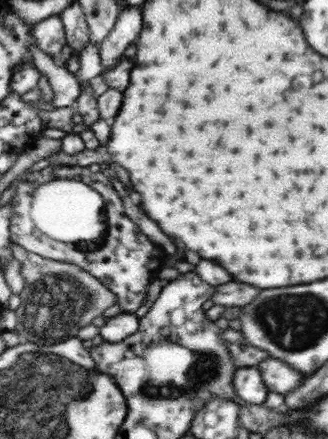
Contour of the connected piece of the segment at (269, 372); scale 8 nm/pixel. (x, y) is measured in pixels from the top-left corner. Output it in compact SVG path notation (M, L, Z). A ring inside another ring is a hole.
M265 359L255 366L263 373L263 380L268 391L271 389L271 391L283 395L301 383L301 375L297 371L293 371L293 367L287 367L287 365L290 364L275 361L275 359Z

